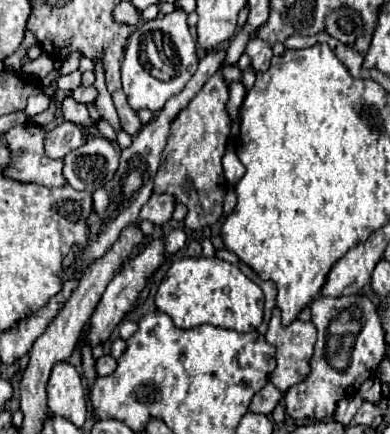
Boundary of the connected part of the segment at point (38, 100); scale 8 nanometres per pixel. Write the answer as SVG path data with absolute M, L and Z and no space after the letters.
M44 94L29 97L26 108L24 109L29 118L43 112L49 106L49 98Z

